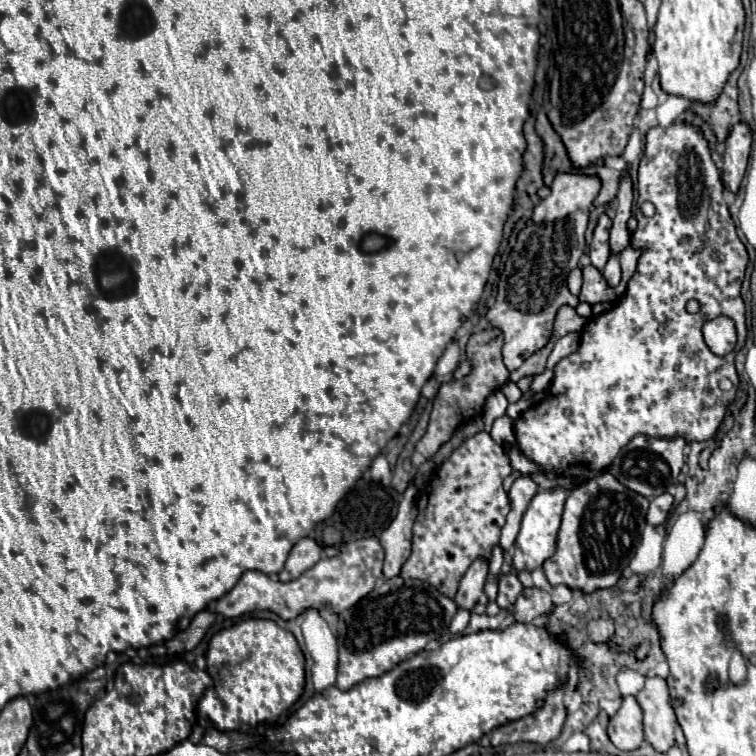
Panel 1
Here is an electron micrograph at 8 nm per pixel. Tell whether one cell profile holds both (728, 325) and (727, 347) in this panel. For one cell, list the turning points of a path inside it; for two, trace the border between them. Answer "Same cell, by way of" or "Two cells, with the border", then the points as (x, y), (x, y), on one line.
Same cell, by way of (721, 342)

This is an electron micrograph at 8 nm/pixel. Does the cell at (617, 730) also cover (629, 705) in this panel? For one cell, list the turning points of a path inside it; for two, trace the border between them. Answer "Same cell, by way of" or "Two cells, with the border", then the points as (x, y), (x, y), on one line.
Same cell, by way of (623, 718)

